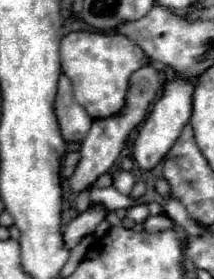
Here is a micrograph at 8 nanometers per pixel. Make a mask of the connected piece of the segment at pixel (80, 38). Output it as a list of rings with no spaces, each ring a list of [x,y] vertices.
[[[75,31],[61,41],[61,69],[73,83],[73,95],[93,119],[119,113],[125,105],[125,93],[131,73],[147,65],[147,55],[129,37],[121,33]]]

